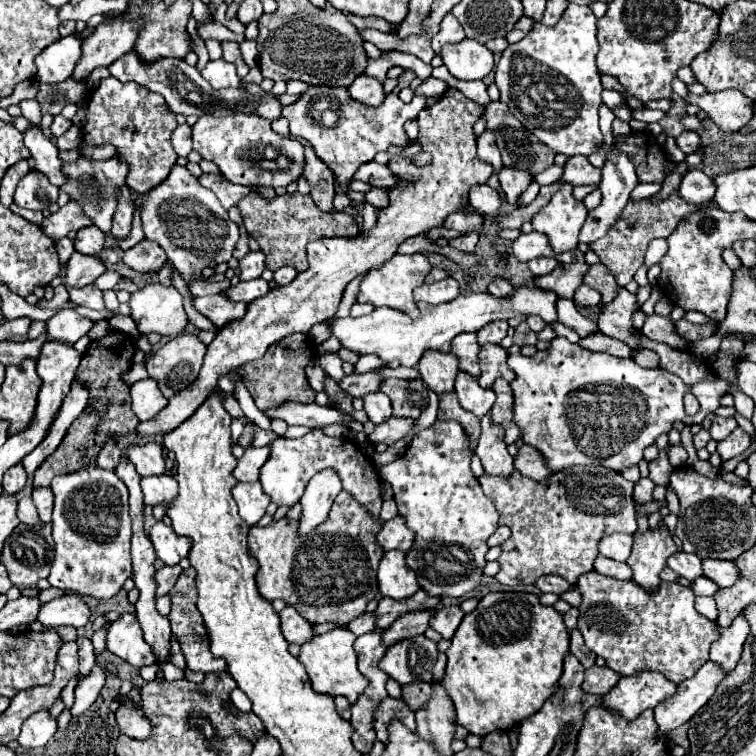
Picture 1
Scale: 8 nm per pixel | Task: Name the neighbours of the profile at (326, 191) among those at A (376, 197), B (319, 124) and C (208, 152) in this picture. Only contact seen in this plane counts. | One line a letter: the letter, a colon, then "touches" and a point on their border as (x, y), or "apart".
A: apart
B: touches (322, 161)
C: touches (304, 160)

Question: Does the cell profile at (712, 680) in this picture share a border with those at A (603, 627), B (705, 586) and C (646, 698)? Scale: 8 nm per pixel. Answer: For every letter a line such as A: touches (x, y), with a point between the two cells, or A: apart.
A: touches (694, 674)
B: apart
C: touches (666, 698)

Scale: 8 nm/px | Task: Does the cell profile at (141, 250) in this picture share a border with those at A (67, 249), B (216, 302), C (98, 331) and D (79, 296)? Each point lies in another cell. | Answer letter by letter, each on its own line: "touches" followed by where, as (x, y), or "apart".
A: apart
B: apart
C: apart
D: apart

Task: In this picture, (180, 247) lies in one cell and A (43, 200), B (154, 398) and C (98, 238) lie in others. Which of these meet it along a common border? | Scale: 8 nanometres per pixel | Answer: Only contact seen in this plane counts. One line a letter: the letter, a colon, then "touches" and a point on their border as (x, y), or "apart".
A: apart
B: apart
C: apart

